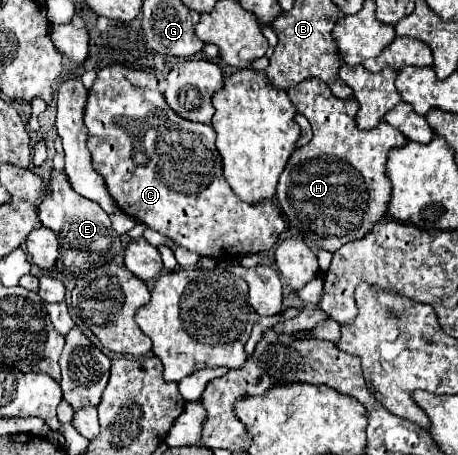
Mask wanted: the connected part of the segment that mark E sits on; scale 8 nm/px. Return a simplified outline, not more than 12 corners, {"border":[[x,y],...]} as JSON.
{"border":[[52,171],[40,203],[58,235],[60,279],[78,279],[124,253],[98,203]]}

